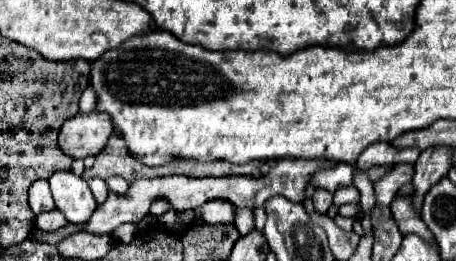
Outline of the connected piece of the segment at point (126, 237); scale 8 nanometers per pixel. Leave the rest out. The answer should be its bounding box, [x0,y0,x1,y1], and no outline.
[114,224,136,244]

